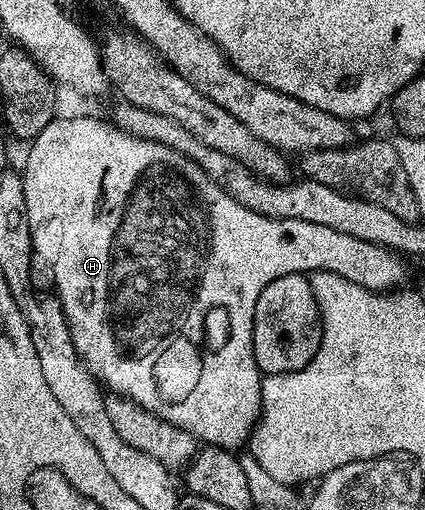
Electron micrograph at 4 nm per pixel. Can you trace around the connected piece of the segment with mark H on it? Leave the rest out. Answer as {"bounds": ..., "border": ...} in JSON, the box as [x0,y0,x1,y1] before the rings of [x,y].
{"bounds":[23,116,406,451],"border":[[[58,116],[51,123],[47,123],[47,127],[43,127],[43,131],[39,131],[39,135],[34,137],[28,146],[29,158],[25,161],[25,169],[23,168],[23,191],[27,195],[27,219],[31,227],[33,252],[40,260],[42,257],[53,272],[52,288],[61,301],[63,315],[67,319],[71,339],[75,343],[75,351],[81,356],[81,361],[96,381],[100,381],[110,394],[134,401],[153,417],[187,431],[192,437],[197,438],[198,442],[218,445],[220,449],[230,451],[240,450],[252,437],[257,420],[261,418],[263,374],[255,363],[253,354],[253,316],[255,303],[263,287],[288,273],[308,275],[323,269],[343,275],[343,279],[351,279],[353,283],[359,283],[372,293],[397,291],[404,286],[401,284],[405,281],[406,258],[392,249],[386,249],[384,245],[367,243],[363,239],[343,235],[319,223],[259,215],[243,207],[243,203],[231,199],[227,191],[223,191],[201,167],[184,157],[182,153],[176,153],[163,143],[139,139],[117,128],[108,120],[105,121],[100,121],[97,117]]]}

